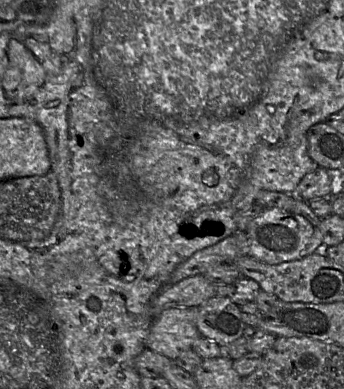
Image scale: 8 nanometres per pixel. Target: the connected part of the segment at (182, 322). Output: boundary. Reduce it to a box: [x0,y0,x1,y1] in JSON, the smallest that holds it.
[146,307,201,360]

